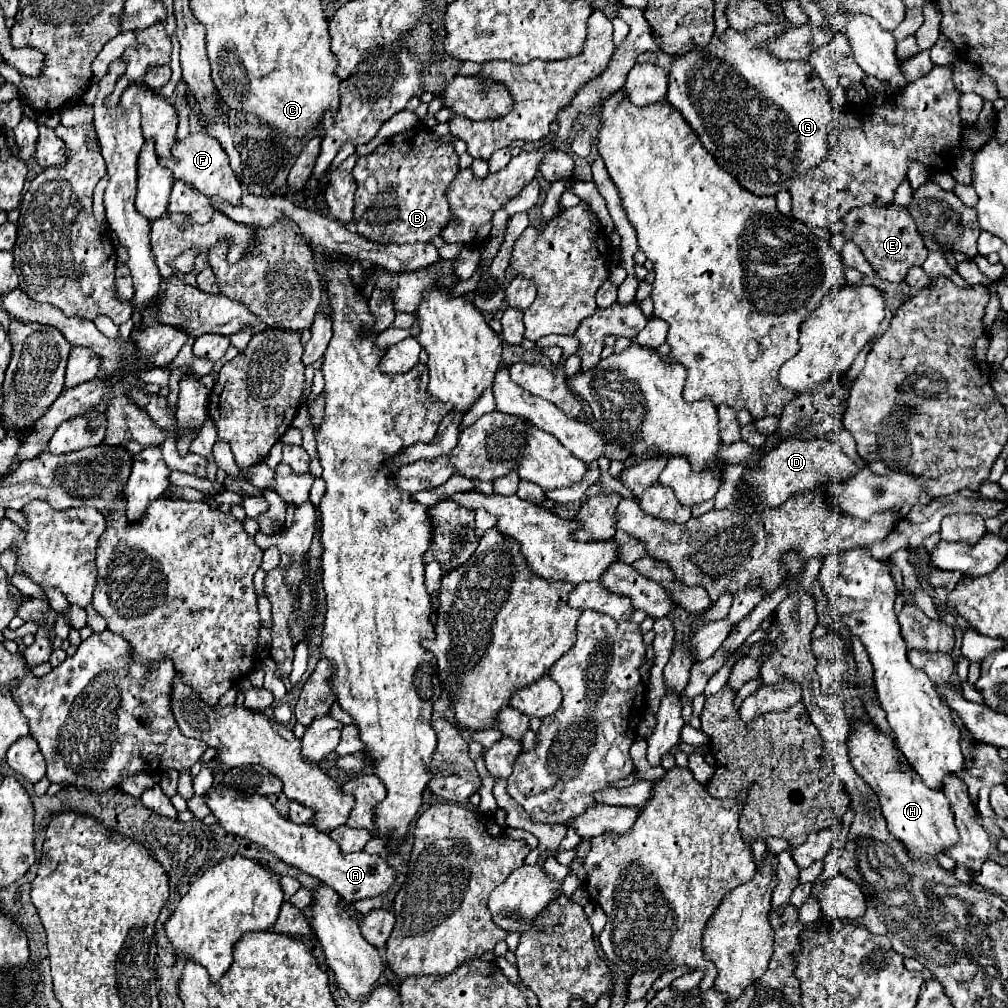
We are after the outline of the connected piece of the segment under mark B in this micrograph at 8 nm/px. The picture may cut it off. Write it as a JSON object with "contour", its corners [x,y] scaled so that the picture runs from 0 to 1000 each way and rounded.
{"contour":[[[412,125],[404,131],[386,135],[368,153],[356,155],[350,167],[354,181],[350,222],[352,230],[374,242],[410,242],[428,240],[438,232],[439,224],[447,218],[447,204],[443,200],[443,185],[455,173],[455,155],[445,141],[439,141],[436,133],[430,133],[422,125]]]}

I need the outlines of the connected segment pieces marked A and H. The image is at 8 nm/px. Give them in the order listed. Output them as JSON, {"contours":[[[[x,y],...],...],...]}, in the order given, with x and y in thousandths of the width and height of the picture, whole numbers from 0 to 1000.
{"contours":[[[[215,780],[205,786],[205,800],[225,825],[231,825],[265,841],[281,855],[295,859],[297,863],[326,877],[346,895],[354,895],[364,889],[376,889],[378,885],[386,883],[392,873],[392,863],[380,851],[366,849],[364,845],[340,847],[336,839],[332,839],[332,835],[324,827],[313,823],[313,819],[287,815],[273,804],[273,800],[263,790],[241,790],[223,780]]],[[[852,718],[844,726],[842,732],[842,750],[850,764],[850,768],[866,782],[872,792],[874,806],[880,813],[882,825],[896,835],[902,851],[908,855],[928,853],[932,847],[938,847],[947,835],[951,835],[951,827],[945,815],[945,806],[941,804],[941,796],[936,786],[928,786],[920,782],[912,768],[896,766],[890,758],[890,744],[886,742],[880,728],[862,718]]]]}

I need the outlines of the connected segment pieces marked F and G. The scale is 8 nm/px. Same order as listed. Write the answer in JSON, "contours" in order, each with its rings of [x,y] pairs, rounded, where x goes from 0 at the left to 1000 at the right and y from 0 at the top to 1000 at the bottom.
{"contours":[[[[203,131],[188,133],[184,139],[174,141],[168,157],[162,157],[158,161],[164,167],[168,167],[174,177],[188,181],[189,185],[193,185],[195,188],[205,192],[207,196],[213,196],[217,200],[225,200],[229,204],[237,204],[239,202],[239,196],[241,196],[239,179],[229,169],[229,163],[227,163],[227,157],[225,157],[223,149],[219,147],[219,143],[211,135],[207,135]]],[[[757,24],[741,32],[721,28],[713,38],[705,38],[699,48],[670,56],[664,71],[664,103],[678,113],[695,143],[711,157],[711,163],[751,194],[769,194],[773,188],[783,188],[789,177],[795,177],[805,171],[807,165],[820,159],[820,137],[824,129],[828,129],[828,105],[811,71],[801,62],[775,62],[765,58],[755,48],[759,40],[775,32],[779,32],[779,28],[773,24]]]]}

